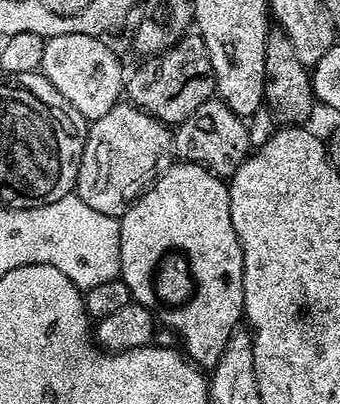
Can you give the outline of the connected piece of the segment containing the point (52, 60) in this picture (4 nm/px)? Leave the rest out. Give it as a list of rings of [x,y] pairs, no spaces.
[[[61,34],[45,41],[40,71],[87,122],[103,118],[120,101],[124,91],[123,66],[102,37],[85,34]]]

